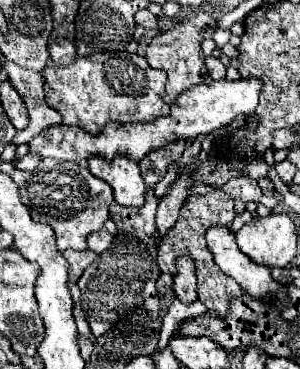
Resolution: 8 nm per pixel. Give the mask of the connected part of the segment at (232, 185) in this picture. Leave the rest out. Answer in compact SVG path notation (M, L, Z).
M233 177L233 179L229 179L225 185L221 185L219 187L221 191L225 191L225 193L229 193L231 197L235 197L235 199L241 199L241 201L259 201L261 199L261 191L259 191L259 185L257 185L257 181L255 179L249 179L249 177Z

